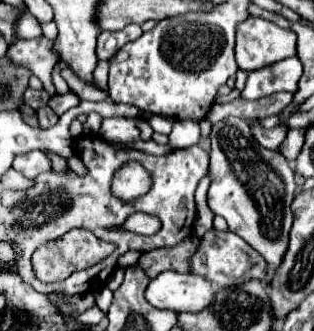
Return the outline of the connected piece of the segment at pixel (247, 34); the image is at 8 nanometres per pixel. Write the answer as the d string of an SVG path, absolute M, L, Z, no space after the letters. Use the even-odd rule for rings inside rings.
M247 17L237 29L235 57L241 71L257 71L297 55L297 37L261 17Z

